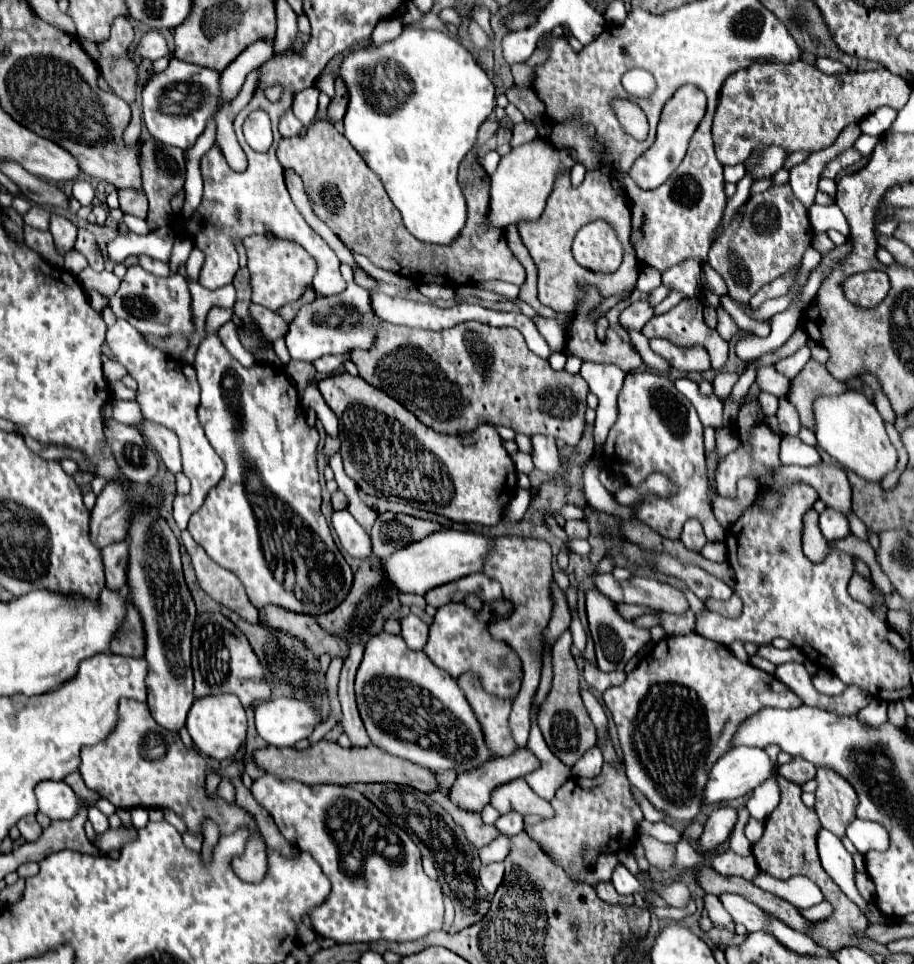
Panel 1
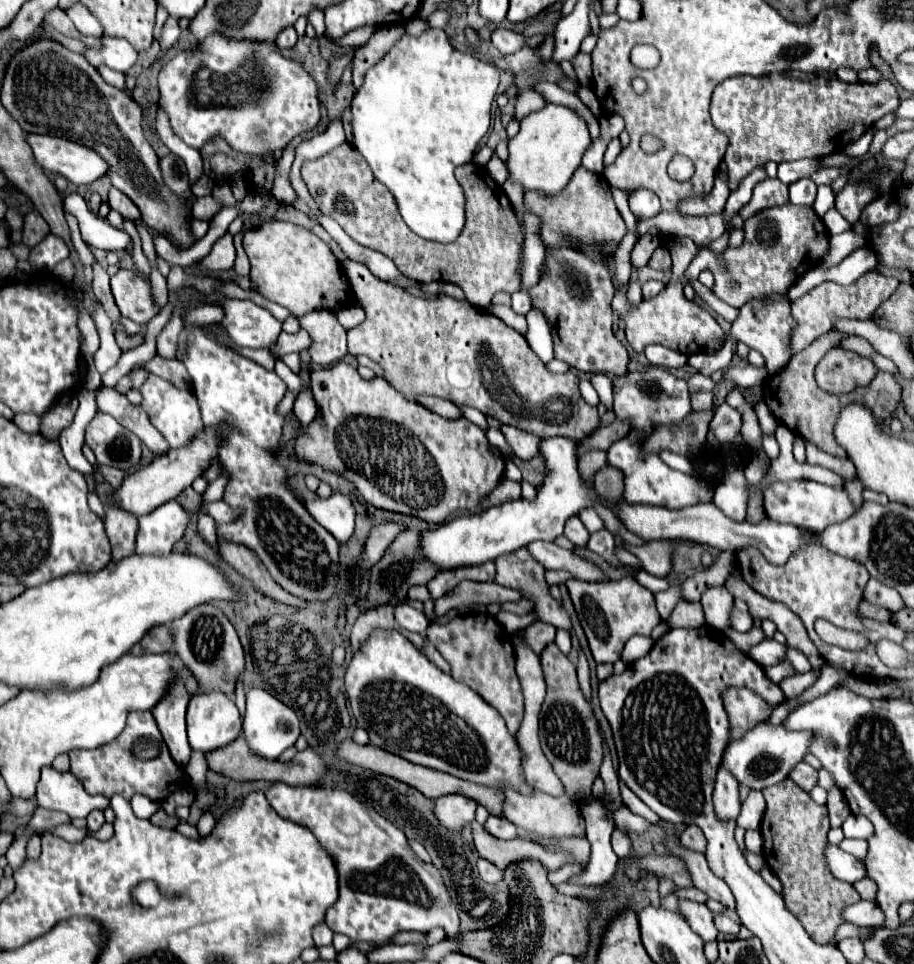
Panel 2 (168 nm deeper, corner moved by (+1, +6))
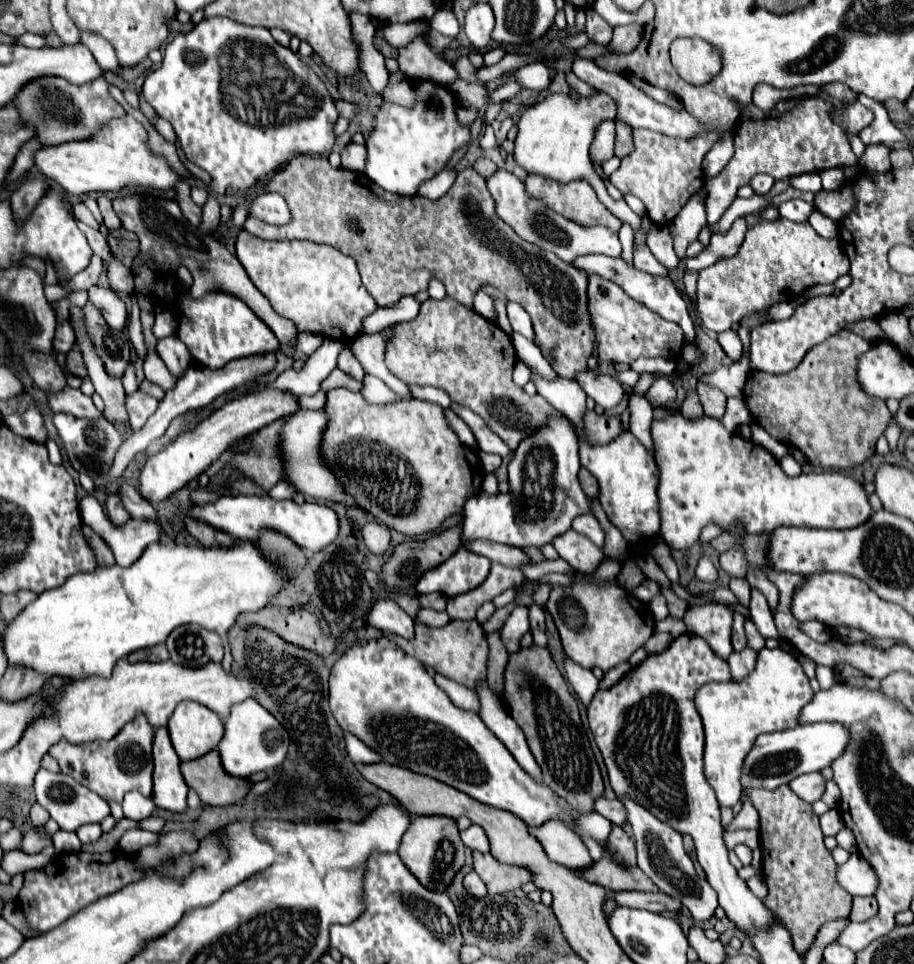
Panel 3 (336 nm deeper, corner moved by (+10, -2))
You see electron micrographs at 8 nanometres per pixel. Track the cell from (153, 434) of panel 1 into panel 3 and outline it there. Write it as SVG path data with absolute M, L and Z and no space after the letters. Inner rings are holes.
M65 386L59 392L47 392L47 404L53 412L63 412L63 414L71 414L75 418L99 418L103 416L91 402L91 398L87 398L85 394L81 394L75 388Z

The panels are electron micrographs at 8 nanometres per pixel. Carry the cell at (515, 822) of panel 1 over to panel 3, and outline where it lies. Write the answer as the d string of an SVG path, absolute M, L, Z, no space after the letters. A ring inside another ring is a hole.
M471 824L467 830L461 832L461 840L467 848L471 850L479 850L479 852L489 852L489 842L487 842L487 836L483 832L481 826L477 824Z

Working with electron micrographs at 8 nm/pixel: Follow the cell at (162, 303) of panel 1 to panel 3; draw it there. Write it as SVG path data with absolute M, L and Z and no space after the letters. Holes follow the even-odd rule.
M93 286L89 290L89 302L101 310L105 316L105 322L113 330L123 330L127 324L127 308L125 302L111 290L111 288L101 288Z

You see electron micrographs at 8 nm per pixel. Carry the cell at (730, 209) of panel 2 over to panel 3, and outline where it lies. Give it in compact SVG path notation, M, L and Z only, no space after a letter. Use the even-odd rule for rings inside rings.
M738 218L727 234L713 234L707 250L703 250L695 258L685 260L685 272L699 272L699 270L715 264L719 256L723 256L723 258L735 256L741 248L741 242L743 242L743 236L745 236L747 229L745 220Z

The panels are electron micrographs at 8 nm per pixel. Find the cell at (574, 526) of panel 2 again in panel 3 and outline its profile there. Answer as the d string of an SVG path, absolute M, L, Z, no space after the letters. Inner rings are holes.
M569 530L561 536L557 536L553 540L553 546L555 546L559 558L569 562L575 572L591 574L605 560L603 550L597 548L587 536L581 536L575 530Z

